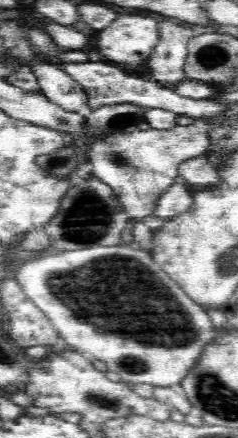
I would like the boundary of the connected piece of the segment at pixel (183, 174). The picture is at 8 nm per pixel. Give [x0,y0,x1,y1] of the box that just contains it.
[179,150,221,188]

